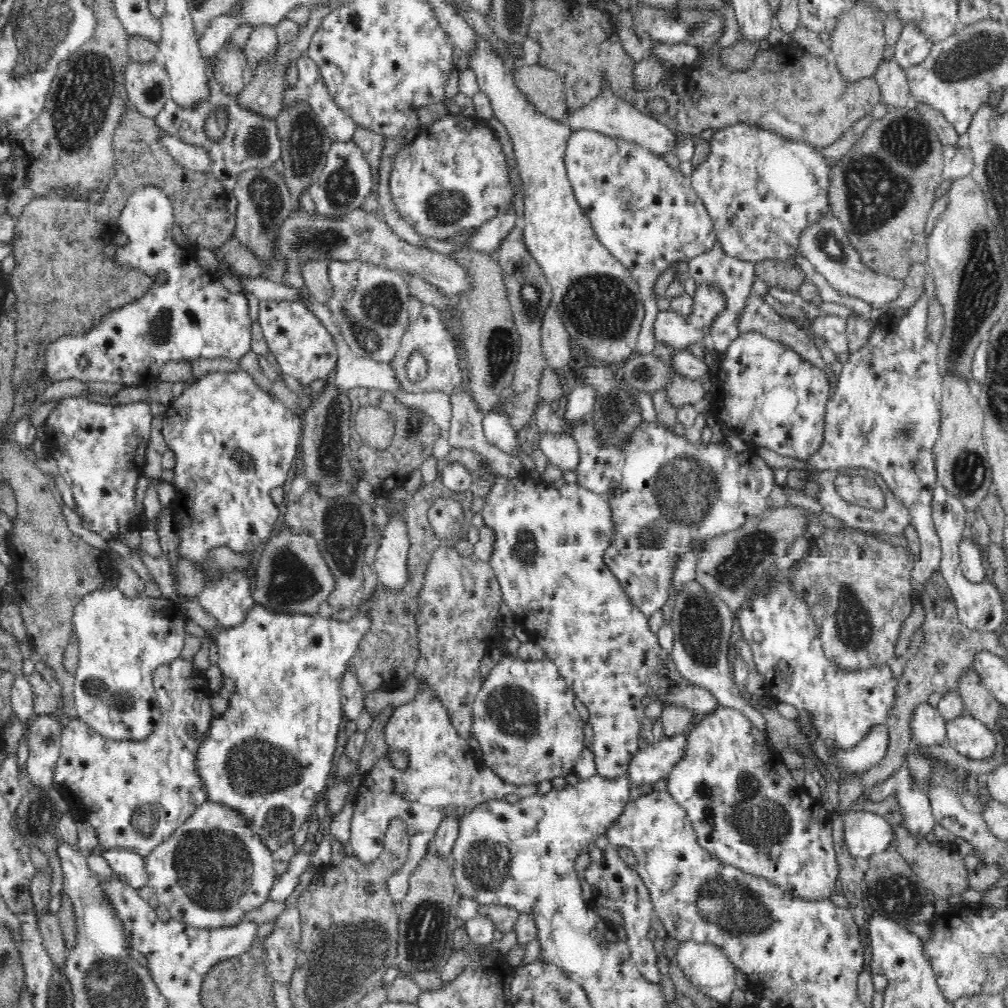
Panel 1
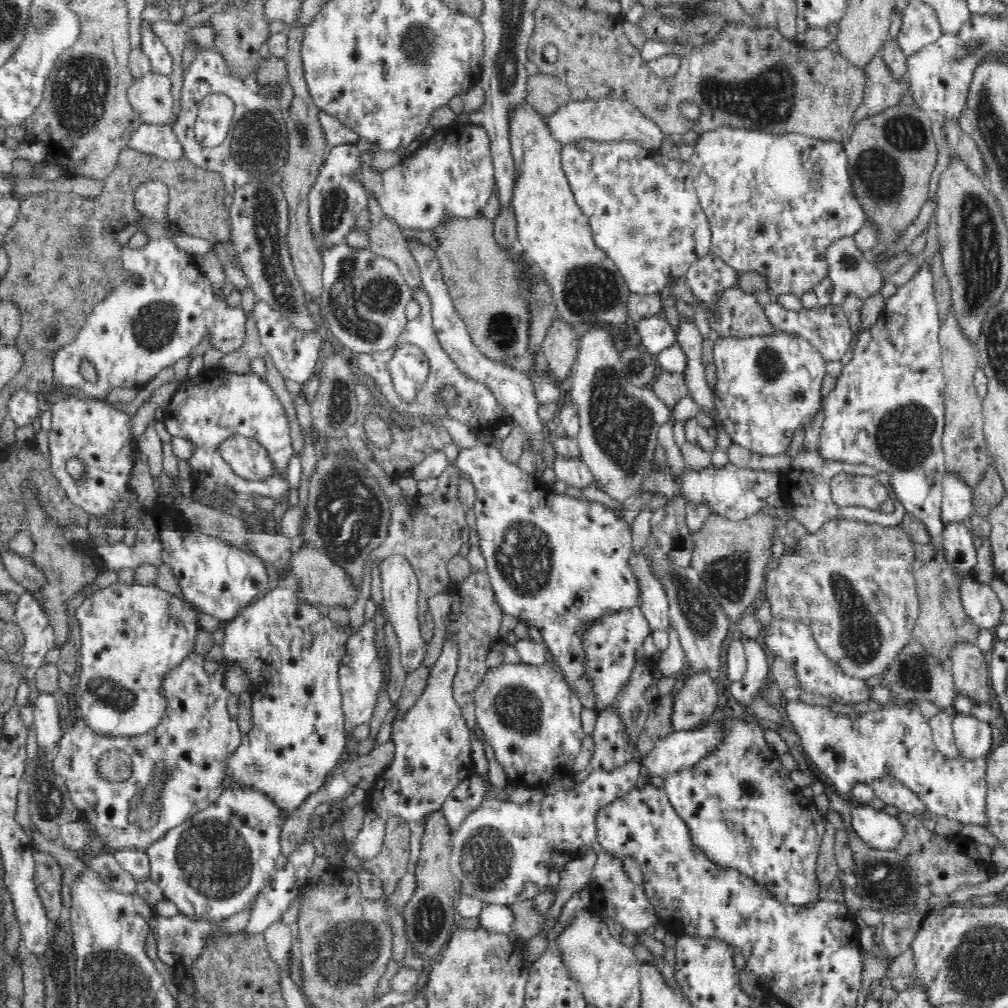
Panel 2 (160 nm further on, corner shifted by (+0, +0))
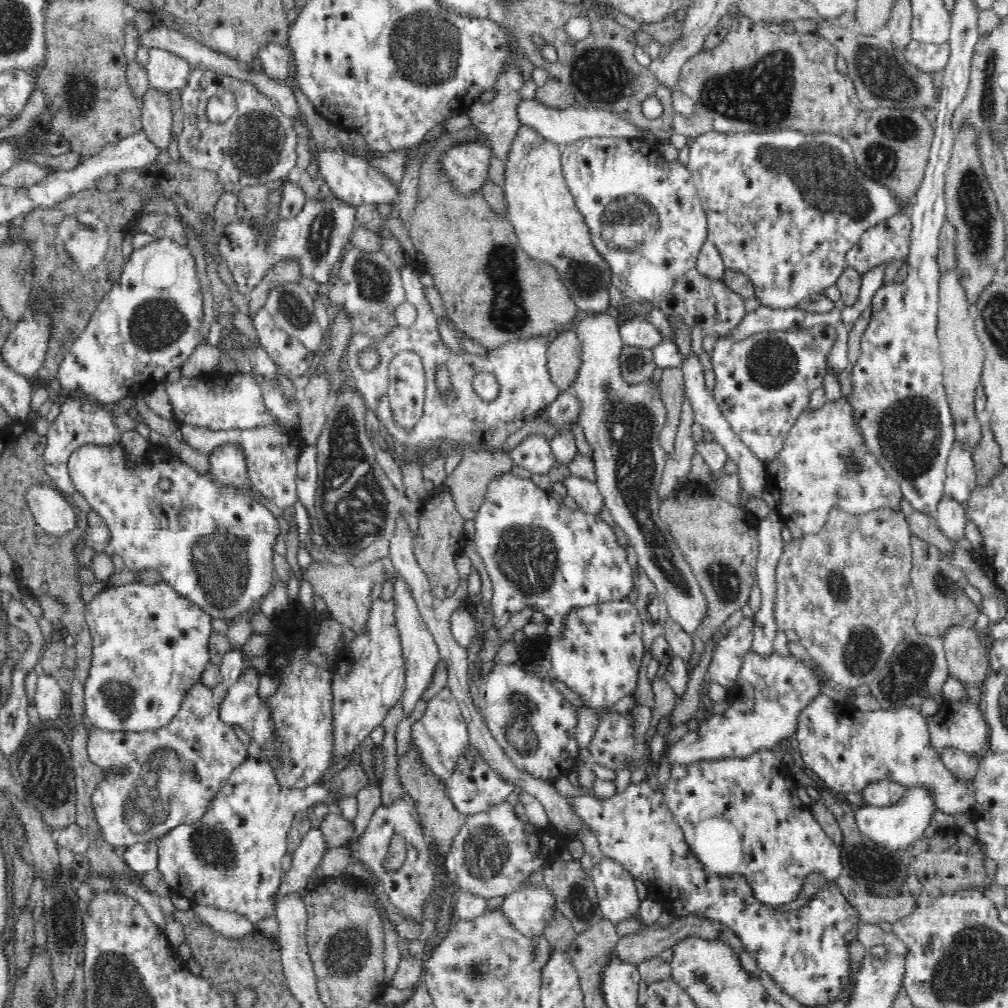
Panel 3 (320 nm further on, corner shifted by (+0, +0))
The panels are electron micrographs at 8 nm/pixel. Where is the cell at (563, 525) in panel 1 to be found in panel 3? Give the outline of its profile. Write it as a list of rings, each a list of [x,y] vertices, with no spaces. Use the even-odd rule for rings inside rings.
[[[504,472],[504,474],[498,474],[494,476],[490,482],[486,485],[486,494],[482,505],[478,507],[476,512],[476,518],[474,518],[474,526],[476,527],[476,535],[473,542],[478,547],[478,553],[482,557],[484,568],[490,577],[492,583],[492,601],[491,606],[494,611],[494,631],[498,631],[508,622],[508,619],[526,608],[534,610],[534,612],[540,612],[546,620],[546,636],[547,640],[558,641],[558,638],[562,638],[564,634],[564,624],[566,624],[566,616],[578,608],[584,608],[584,606],[592,606],[598,604],[604,604],[614,601],[628,600],[630,596],[635,592],[634,584],[636,584],[635,573],[632,570],[632,566],[628,564],[627,550],[622,548],[622,544],[618,542],[618,536],[614,532],[614,528],[604,522],[600,517],[581,509],[580,505],[577,506],[565,506],[564,502],[560,502],[560,498],[552,498],[550,492],[546,492],[540,489],[530,478],[520,478],[512,472]]]

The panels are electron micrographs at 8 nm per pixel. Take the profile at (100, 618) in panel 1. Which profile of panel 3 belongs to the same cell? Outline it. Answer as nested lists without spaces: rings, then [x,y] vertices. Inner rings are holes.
[[[160,582],[156,584],[150,583],[133,583],[124,584],[124,586],[112,586],[112,588],[105,587],[100,594],[85,603],[85,621],[92,639],[91,662],[89,666],[89,673],[85,682],[83,690],[83,705],[85,708],[84,718],[88,726],[114,732],[114,731],[130,731],[130,732],[144,732],[154,731],[161,726],[168,724],[170,719],[176,714],[179,709],[181,698],[188,690],[192,683],[198,683],[200,676],[204,672],[204,667],[210,660],[209,652],[209,634],[212,632],[211,616],[204,611],[204,609],[197,604],[194,604],[190,599],[178,595],[167,583]]]

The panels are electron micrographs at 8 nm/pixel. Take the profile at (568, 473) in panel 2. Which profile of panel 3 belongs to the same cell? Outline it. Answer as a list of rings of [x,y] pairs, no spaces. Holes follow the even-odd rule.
[[[570,473],[564,478],[563,484],[566,486],[569,496],[575,499],[577,504],[581,506],[581,509],[599,516],[602,508],[604,508],[604,504],[597,484],[594,481],[574,476]]]

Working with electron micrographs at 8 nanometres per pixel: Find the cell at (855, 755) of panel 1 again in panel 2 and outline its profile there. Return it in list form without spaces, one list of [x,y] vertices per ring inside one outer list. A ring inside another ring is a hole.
[[[800,700],[787,702],[784,710],[792,722],[804,748],[817,769],[825,774],[836,791],[846,797],[856,784],[871,784],[874,779],[890,776],[901,779],[926,804],[933,817],[946,816],[963,824],[971,824],[988,830],[987,761],[984,758],[967,759],[962,756],[950,758],[940,752],[933,743],[931,728],[918,706],[911,703],[895,706],[886,703],[882,710],[858,711],[851,717],[836,714],[832,710]]]

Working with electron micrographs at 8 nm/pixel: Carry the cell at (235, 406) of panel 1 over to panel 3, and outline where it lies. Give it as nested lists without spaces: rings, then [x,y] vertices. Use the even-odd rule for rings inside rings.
[[[210,373],[200,376],[181,377],[164,386],[168,393],[174,420],[180,424],[205,428],[209,432],[228,430],[252,430],[252,428],[274,428],[278,430],[276,417],[264,403],[260,384],[250,373]]]

